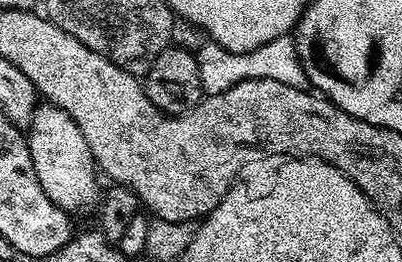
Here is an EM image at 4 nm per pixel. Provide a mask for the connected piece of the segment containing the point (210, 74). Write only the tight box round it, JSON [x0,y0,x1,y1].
[196,35,307,96]

